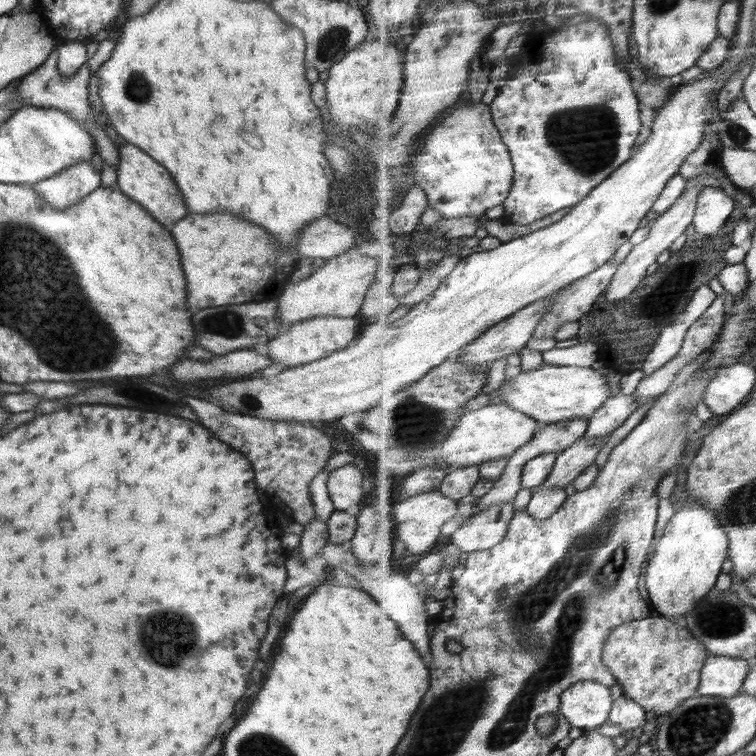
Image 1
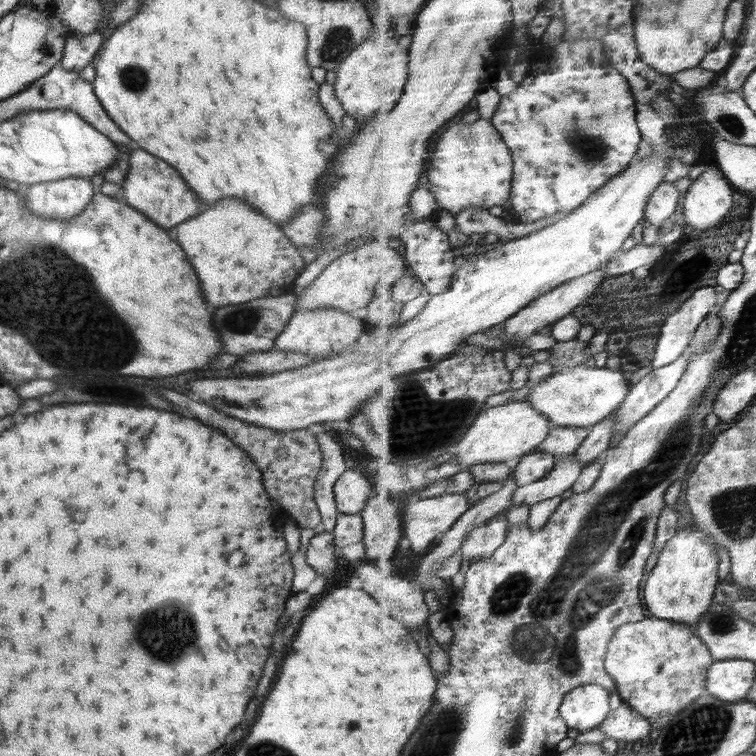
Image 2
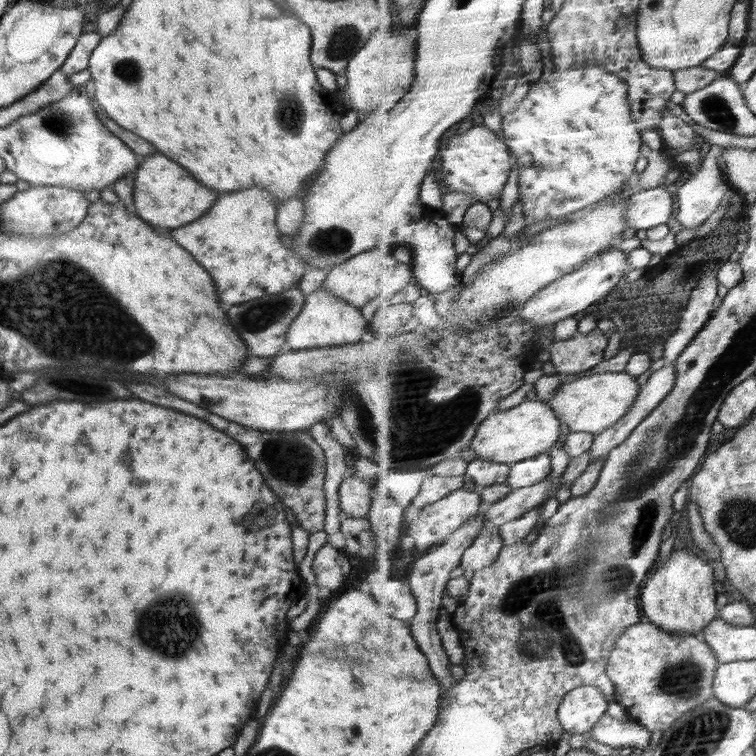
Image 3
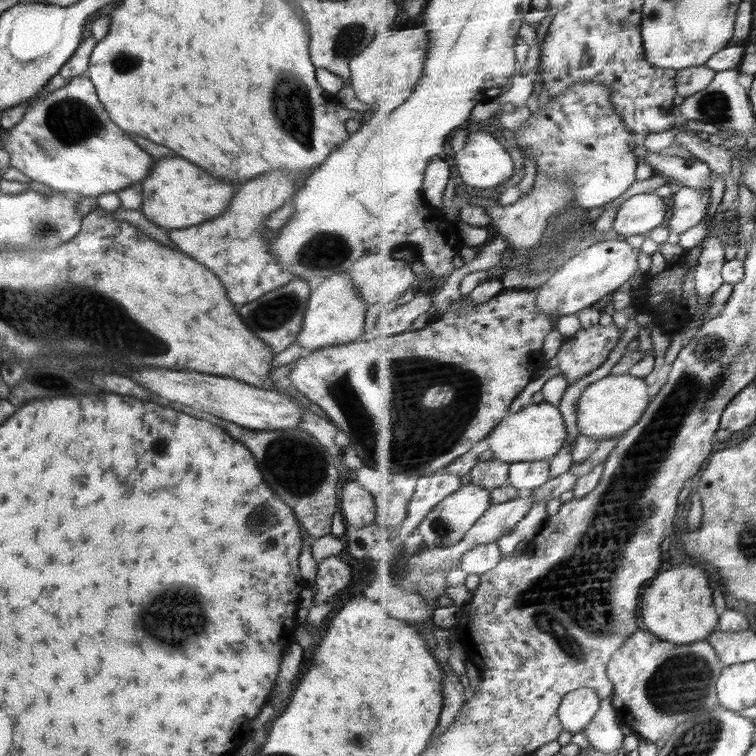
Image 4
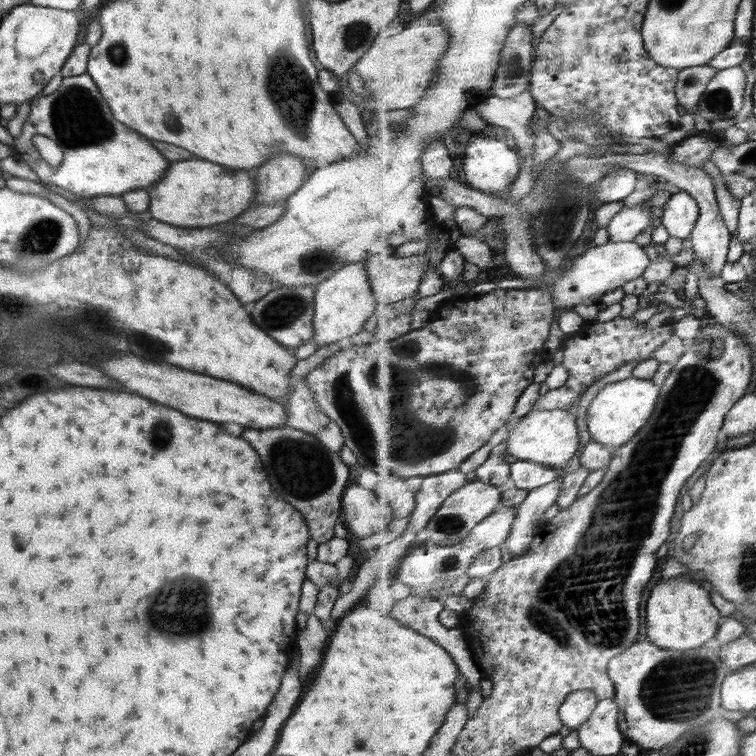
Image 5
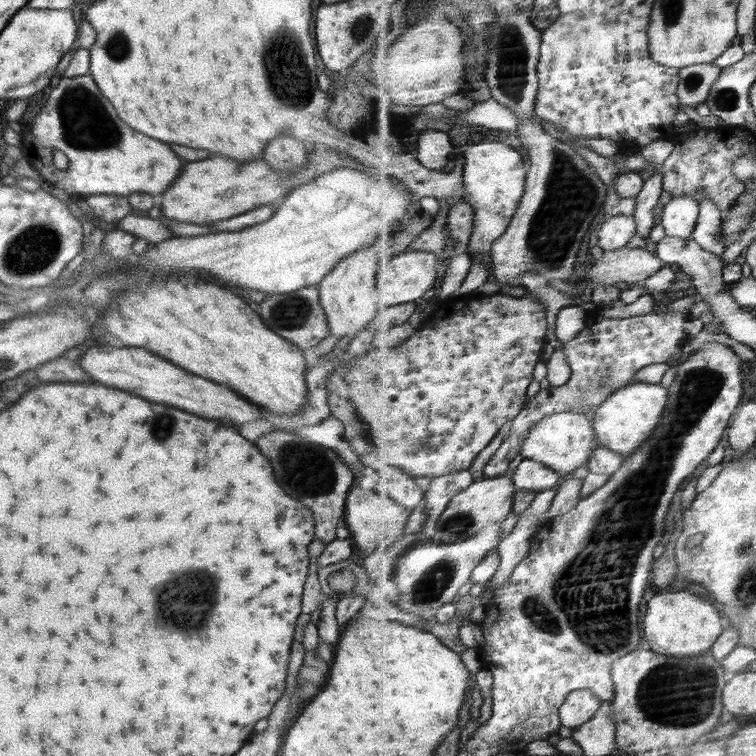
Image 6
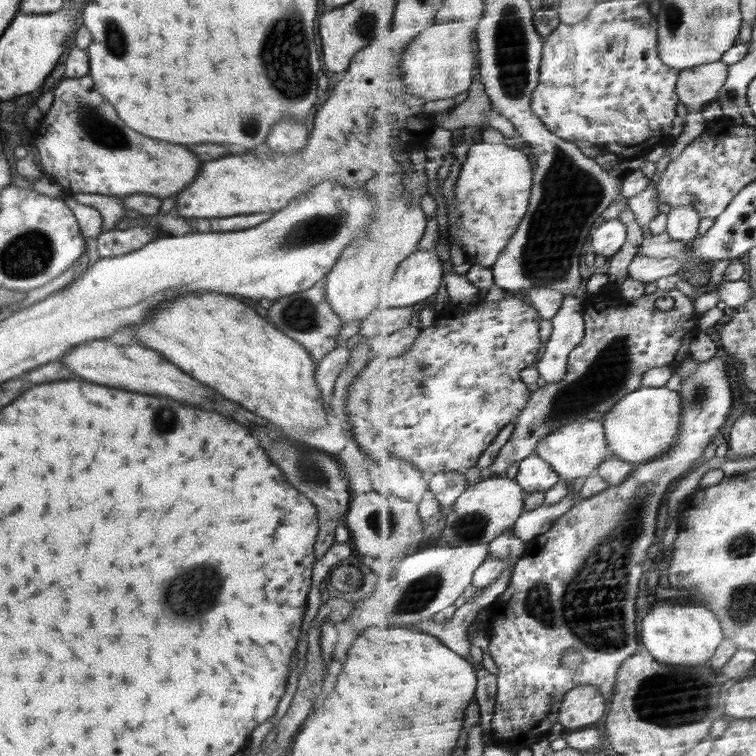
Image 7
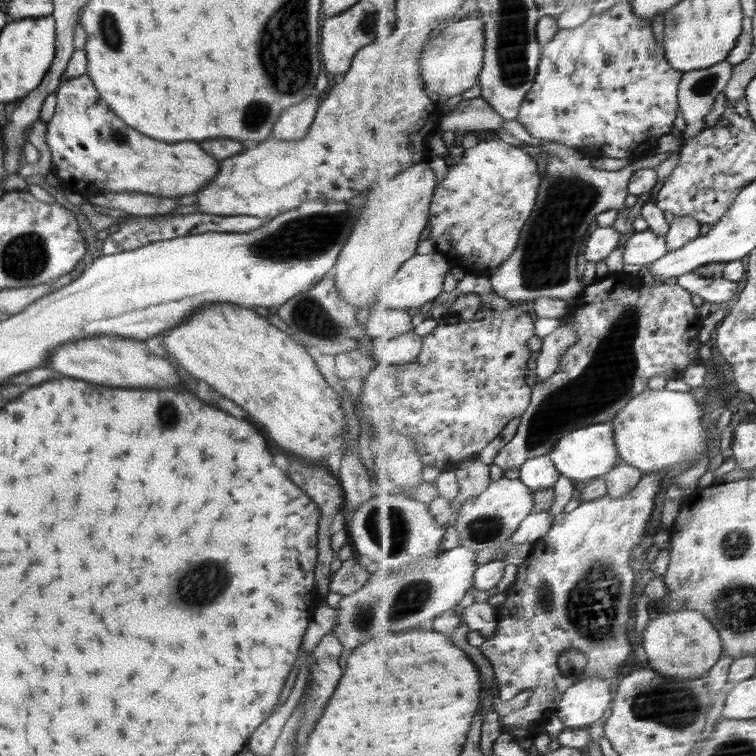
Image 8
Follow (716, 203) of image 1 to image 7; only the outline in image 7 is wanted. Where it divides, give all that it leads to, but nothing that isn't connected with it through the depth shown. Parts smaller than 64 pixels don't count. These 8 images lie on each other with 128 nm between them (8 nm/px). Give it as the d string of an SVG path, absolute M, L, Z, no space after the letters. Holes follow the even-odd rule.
M692 205L673 207L669 213L667 230L670 239L688 243L694 242L695 238L700 236L702 219L700 211Z

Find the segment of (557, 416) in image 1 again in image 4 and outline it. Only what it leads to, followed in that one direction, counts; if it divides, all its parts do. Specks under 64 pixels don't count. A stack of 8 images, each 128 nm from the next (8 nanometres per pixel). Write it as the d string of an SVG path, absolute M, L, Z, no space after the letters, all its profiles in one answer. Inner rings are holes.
M628 374L610 375L598 380L582 394L578 402L579 426L582 435L590 435L598 440L614 438L638 425L652 402L651 386L644 378Z

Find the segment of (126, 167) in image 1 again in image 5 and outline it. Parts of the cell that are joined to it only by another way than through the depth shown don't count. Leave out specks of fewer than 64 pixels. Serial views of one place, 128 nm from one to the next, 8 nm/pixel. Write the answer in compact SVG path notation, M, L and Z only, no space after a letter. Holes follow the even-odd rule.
M184 160L172 162L166 170L166 180L160 178L150 188L149 212L152 218L166 224L196 228L196 226L212 226L220 222L234 220L234 216L246 213L252 199L256 197L254 184L255 171L242 174L228 174L222 166L204 162L204 160Z

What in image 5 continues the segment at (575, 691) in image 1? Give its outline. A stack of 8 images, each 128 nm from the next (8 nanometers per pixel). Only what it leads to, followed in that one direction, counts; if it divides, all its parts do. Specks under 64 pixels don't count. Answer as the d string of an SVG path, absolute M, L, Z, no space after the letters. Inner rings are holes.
M580 690L572 693L562 705L561 717L565 726L579 729L591 721L595 710L599 708L599 694L594 690Z

